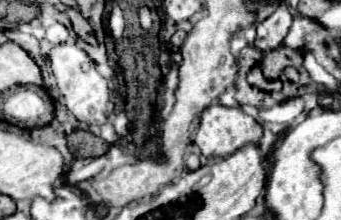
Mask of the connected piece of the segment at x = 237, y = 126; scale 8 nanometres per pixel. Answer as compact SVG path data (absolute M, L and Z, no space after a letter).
M209 106L201 116L195 144L203 156L229 156L247 144L257 144L261 136L261 124L241 108Z

